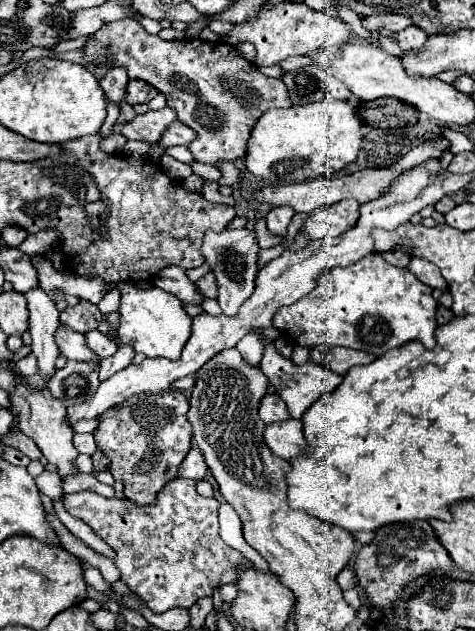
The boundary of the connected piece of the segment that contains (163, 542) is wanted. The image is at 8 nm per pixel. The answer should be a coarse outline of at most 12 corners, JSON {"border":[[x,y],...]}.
{"border":[[172,479],[153,505],[64,497],[150,611],[190,609],[252,565],[216,499]]}

